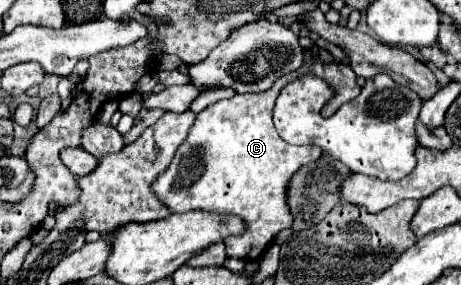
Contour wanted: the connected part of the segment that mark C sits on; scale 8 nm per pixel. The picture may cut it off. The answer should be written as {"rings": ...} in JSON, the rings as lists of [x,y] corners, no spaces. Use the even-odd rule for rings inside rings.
{"rings":[[[306,51],[304,65],[290,77],[280,77],[264,93],[244,93],[232,99],[222,99],[208,105],[198,113],[188,139],[178,147],[172,163],[152,183],[154,195],[172,211],[212,211],[224,215],[238,215],[246,231],[236,237],[226,237],[226,255],[236,259],[258,261],[270,241],[282,231],[292,227],[292,215],[286,203],[286,185],[302,165],[316,161],[322,151],[318,147],[292,147],[288,145],[274,127],[272,109],[282,87],[300,75],[316,75],[332,85],[334,97],[323,107],[323,117],[332,116],[341,105],[351,101],[360,93],[356,75],[348,65],[324,65],[320,57],[312,59]]]}

